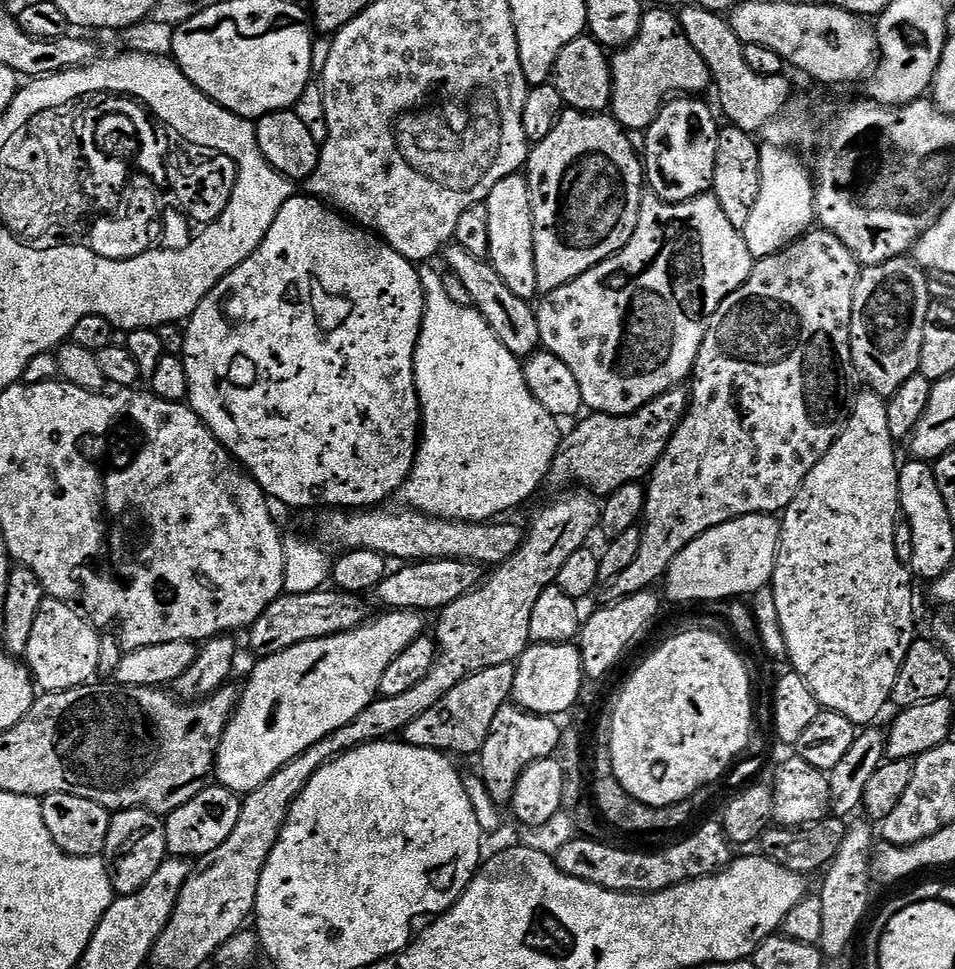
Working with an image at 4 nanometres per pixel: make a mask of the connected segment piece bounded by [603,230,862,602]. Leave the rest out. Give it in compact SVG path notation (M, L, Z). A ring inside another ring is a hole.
M809 230L798 237L793 244L785 246L781 252L775 252L755 261L750 278L746 278L744 285L734 290L734 294L730 294L730 298L722 302L722 306L718 306L718 310L710 318L706 338L698 350L696 365L692 368L688 412L682 418L678 430L674 430L662 458L656 463L646 484L638 554L634 562L630 562L630 566L626 566L622 574L618 574L618 578L609 580L603 585L605 601L625 600L659 585L668 575L670 562L674 562L674 558L678 558L678 554L682 554L682 550L686 550L686 546L690 546L694 538L706 534L706 530L737 520L740 516L753 516L759 512L780 514L790 506L790 502L794 502L794 494L798 494L806 474L810 474L810 470L814 470L814 466L824 457L826 450L830 450L830 446L840 437L840 432L848 421L850 411L848 372L850 373L852 362L850 318L854 310L854 290L858 286L861 271L860 261L854 258L854 254L850 254L850 250L846 250L846 246L842 246L842 242L834 234L823 230Z

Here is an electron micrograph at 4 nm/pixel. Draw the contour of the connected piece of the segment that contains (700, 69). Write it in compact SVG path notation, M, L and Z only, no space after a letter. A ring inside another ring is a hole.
M649 7L644 13L642 30L628 47L619 49L612 61L611 115L621 128L647 129L659 114L666 98L673 94L704 94L712 84L706 62L680 29L679 19L669 9Z

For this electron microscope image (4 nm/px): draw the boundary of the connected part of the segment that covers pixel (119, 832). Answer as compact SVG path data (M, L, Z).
M124 808L121 812L113 812L102 859L116 896L129 896L142 890L142 886L150 882L150 877L156 873L158 866L169 859L164 820L144 808Z

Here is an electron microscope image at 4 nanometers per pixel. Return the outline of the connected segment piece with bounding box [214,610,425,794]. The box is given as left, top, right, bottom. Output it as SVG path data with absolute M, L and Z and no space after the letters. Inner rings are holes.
M385 611L384 616L369 619L368 623L342 634L334 634L330 638L318 638L310 642L302 642L298 646L290 646L290 650L282 650L273 656L257 659L252 673L248 676L248 685L239 693L236 711L228 720L223 738L216 751L214 780L221 788L228 788L237 794L247 794L258 790L266 778L274 778L286 762L294 762L298 754L310 750L314 742L322 742L326 734L334 734L334 730L342 730L346 722L354 722L366 706L380 696L382 674L410 642L425 631L425 617L419 612Z

